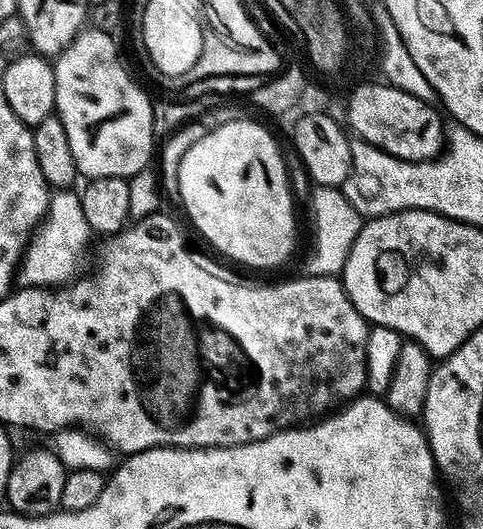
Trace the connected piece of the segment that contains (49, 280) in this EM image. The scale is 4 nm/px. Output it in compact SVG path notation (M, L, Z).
M67 188L52 193L47 216L32 234L23 255L23 261L17 271L18 281L23 286L48 288L59 288L70 283L80 273L79 265L83 262L83 253L87 250L87 241L90 238L93 238L93 234L87 229L78 193Z

